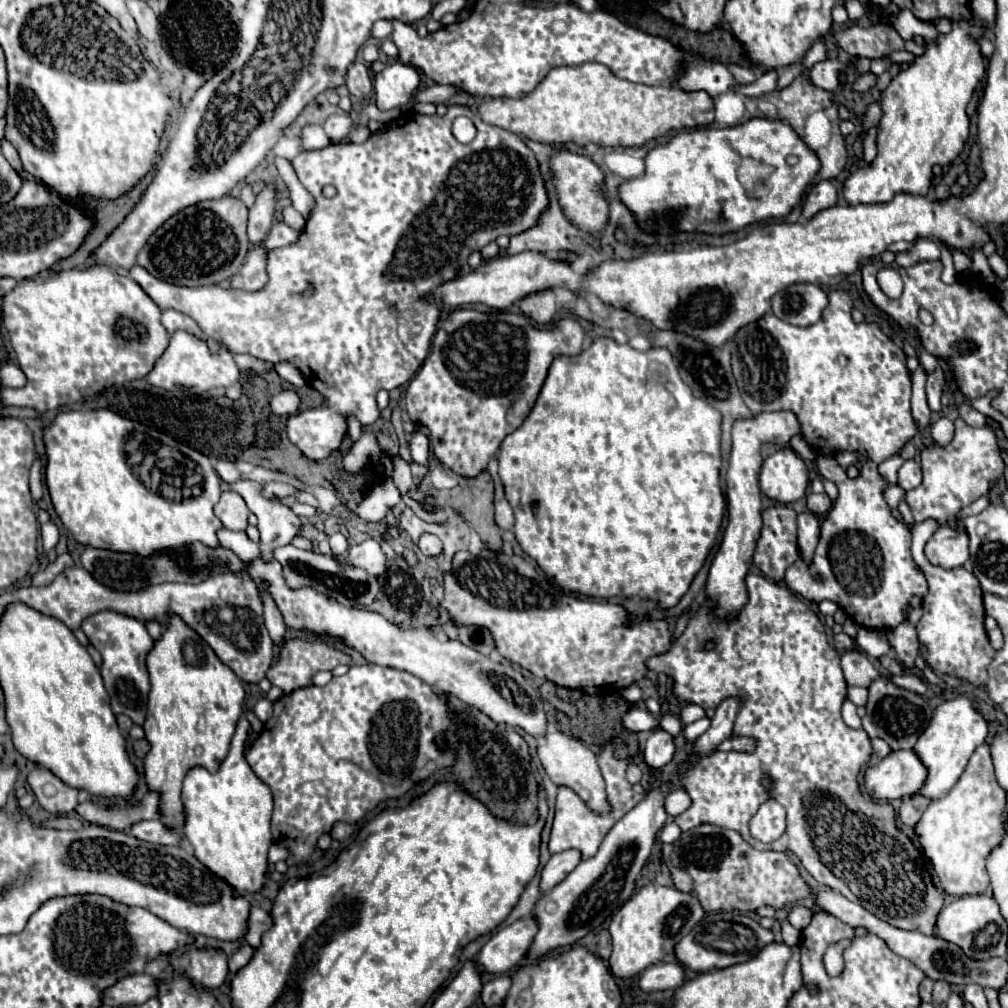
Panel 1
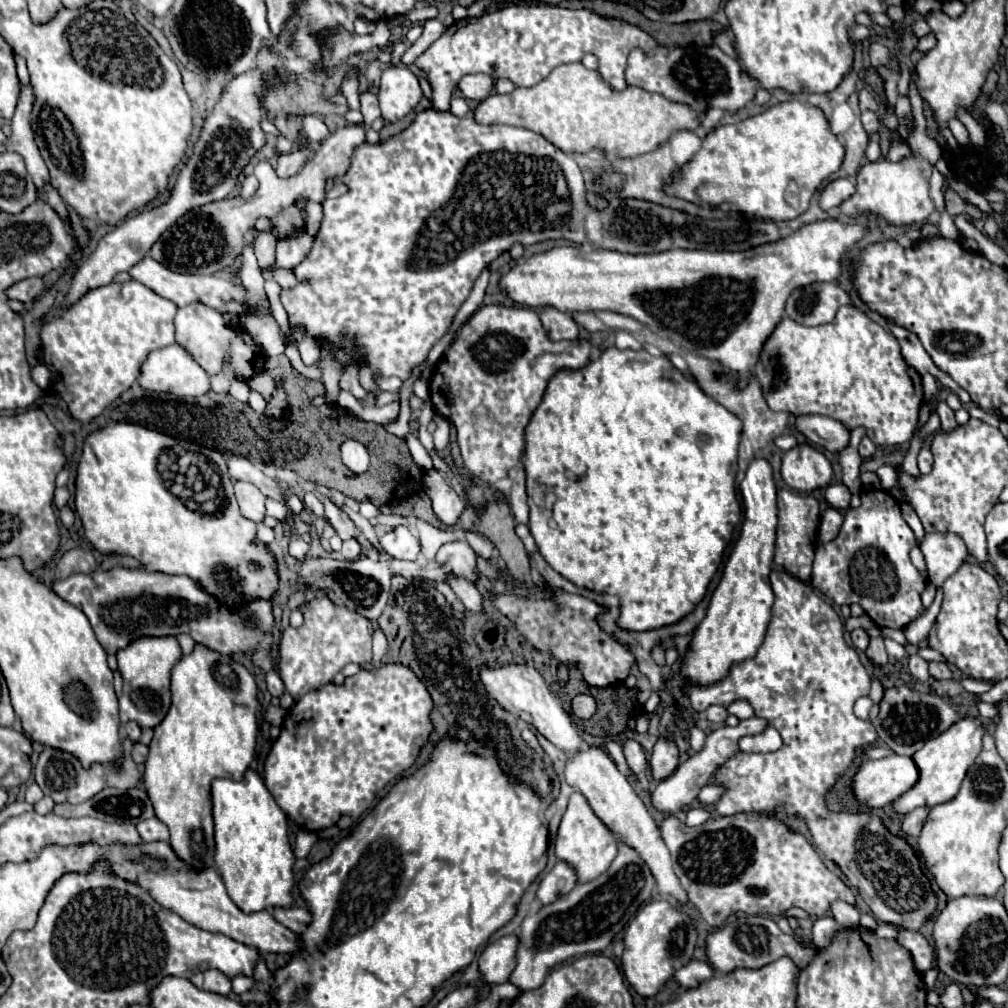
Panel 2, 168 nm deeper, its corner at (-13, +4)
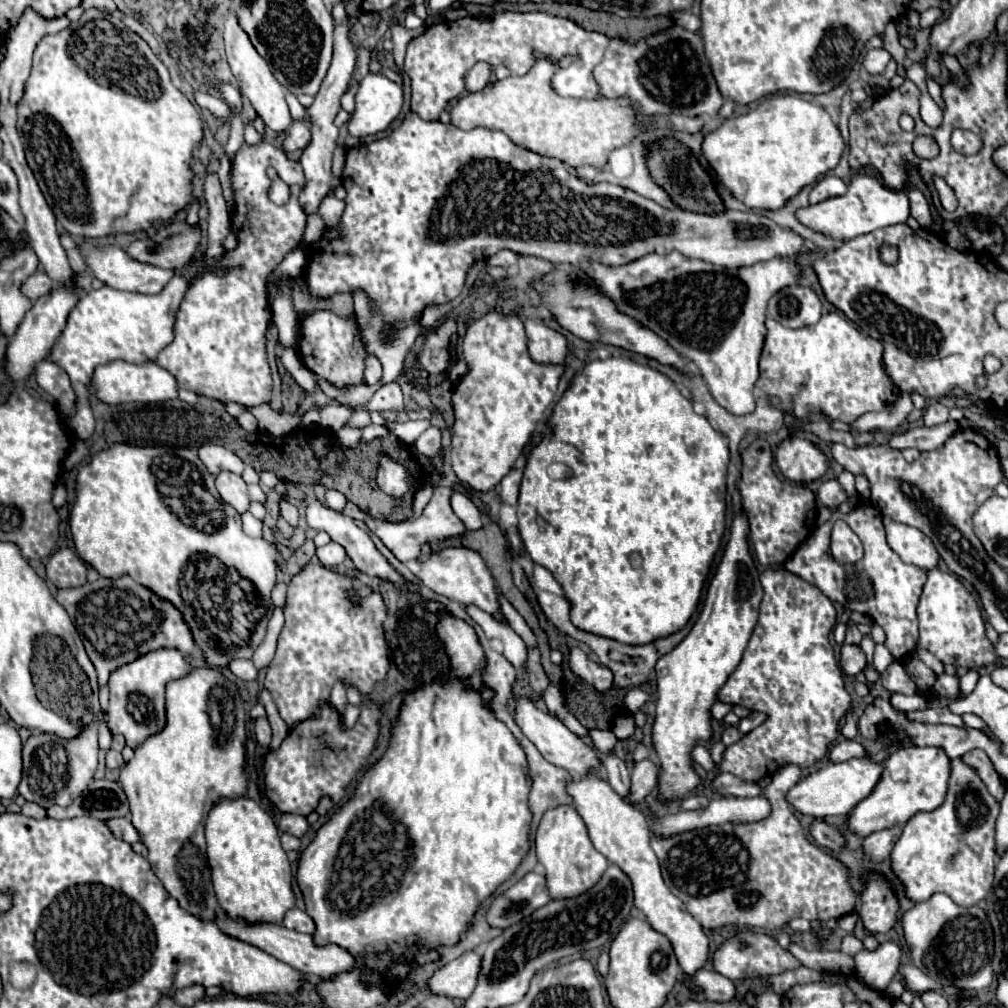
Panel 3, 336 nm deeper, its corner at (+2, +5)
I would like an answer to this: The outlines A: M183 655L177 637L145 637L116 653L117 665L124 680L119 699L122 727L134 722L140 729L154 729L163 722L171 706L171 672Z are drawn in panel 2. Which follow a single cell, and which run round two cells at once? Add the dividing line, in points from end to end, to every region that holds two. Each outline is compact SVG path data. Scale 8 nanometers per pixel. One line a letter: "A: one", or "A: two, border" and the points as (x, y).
A: one

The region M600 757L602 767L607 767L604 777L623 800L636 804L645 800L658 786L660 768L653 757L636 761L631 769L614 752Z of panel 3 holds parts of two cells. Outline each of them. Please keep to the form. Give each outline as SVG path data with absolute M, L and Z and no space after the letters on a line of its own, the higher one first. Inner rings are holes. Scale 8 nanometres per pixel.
M614 752L602 754L600 757L602 767L607 767L607 774L604 773L604 777L614 792L617 792L617 796L627 801L631 789L630 767Z
M653 757L636 761L631 767L631 789L628 802L636 804L645 800L658 786L660 768Z

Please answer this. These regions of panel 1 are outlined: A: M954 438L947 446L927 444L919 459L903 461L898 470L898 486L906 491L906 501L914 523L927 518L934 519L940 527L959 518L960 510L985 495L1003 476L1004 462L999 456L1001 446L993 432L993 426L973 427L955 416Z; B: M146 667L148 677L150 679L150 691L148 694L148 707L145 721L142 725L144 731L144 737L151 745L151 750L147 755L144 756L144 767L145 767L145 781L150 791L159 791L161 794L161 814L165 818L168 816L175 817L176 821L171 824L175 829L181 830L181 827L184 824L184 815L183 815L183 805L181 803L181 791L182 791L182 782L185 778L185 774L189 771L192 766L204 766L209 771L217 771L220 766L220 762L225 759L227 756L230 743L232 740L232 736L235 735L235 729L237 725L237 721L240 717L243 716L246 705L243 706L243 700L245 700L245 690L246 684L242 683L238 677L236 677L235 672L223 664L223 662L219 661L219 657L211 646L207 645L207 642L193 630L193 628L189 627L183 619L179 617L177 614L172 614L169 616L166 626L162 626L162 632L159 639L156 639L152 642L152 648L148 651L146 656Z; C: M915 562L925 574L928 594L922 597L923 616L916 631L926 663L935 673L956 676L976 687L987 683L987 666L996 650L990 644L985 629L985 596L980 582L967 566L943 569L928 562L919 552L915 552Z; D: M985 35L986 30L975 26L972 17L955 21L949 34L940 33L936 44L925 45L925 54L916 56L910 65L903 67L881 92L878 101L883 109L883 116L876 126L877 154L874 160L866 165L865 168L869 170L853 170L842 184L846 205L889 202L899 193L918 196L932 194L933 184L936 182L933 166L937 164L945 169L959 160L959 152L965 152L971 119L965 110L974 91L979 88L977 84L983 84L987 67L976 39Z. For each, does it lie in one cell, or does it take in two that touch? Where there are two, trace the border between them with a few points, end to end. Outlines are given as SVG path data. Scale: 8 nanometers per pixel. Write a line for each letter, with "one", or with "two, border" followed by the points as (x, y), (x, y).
A: two, border (918, 459), (922, 475), (920, 484), (906, 491)
B: one
C: one
D: one

